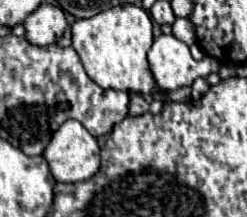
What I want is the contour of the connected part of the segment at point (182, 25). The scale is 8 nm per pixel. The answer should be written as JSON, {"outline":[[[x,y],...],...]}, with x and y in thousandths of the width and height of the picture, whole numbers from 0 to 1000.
{"outline":[[[713,83],[713,101],[696,111],[696,157],[704,157],[721,184],[753,194],[761,212],[777,212],[777,203],[794,194],[785,120],[777,120],[777,101],[769,101],[761,83]]]}

